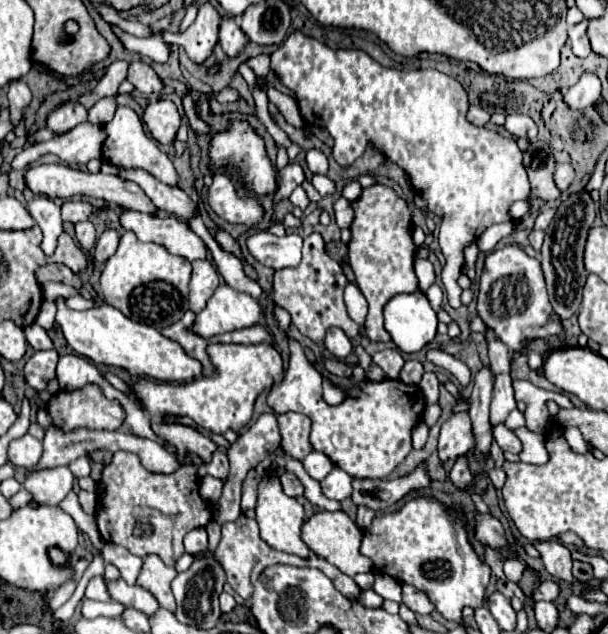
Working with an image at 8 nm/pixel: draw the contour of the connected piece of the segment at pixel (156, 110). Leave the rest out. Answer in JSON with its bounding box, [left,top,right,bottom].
[143,100,181,144]

